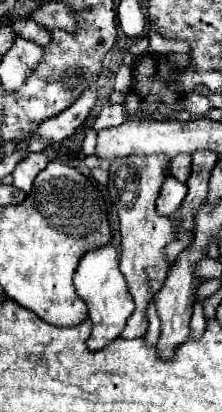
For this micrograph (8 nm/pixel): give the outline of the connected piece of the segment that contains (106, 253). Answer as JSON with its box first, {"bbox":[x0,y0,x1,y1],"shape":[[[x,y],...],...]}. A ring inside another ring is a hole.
{"bbox":[74,243,134,349],"shape":[[[112,243],[98,247],[98,249],[90,249],[82,255],[76,275],[74,275],[74,287],[76,287],[76,293],[88,305],[90,321],[94,323],[94,327],[98,327],[92,331],[92,335],[88,339],[88,347],[102,349],[102,347],[110,345],[114,339],[120,337],[120,333],[124,331],[126,319],[134,311],[132,295],[128,291],[124,275],[120,273],[120,267],[118,267],[118,251]]]}

